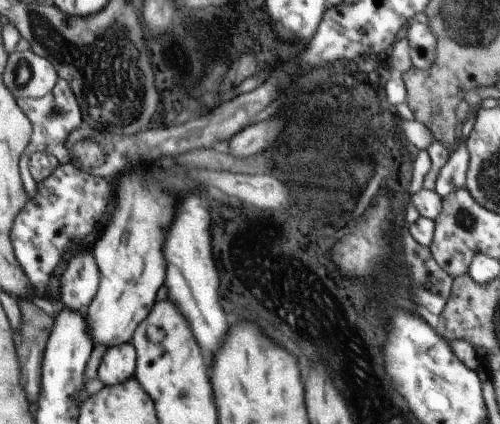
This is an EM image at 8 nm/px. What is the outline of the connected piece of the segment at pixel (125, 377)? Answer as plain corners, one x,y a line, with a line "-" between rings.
130,342
106,348
106,354
98,368
98,378
104,386
118,386
134,378
136,370
138,370
138,350

